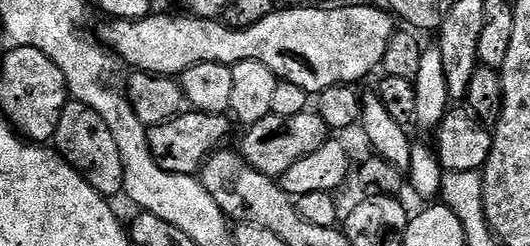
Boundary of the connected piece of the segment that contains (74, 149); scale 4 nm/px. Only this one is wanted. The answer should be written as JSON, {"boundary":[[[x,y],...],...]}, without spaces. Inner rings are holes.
{"boundary":[[[76,101],[66,102],[63,117],[59,117],[59,129],[55,129],[51,140],[58,155],[73,164],[79,174],[95,189],[106,197],[121,195],[125,190],[125,170],[123,157],[119,157],[119,149],[115,145],[115,137],[111,137],[111,129],[107,129],[107,121],[91,109],[91,105],[83,105]]]}

